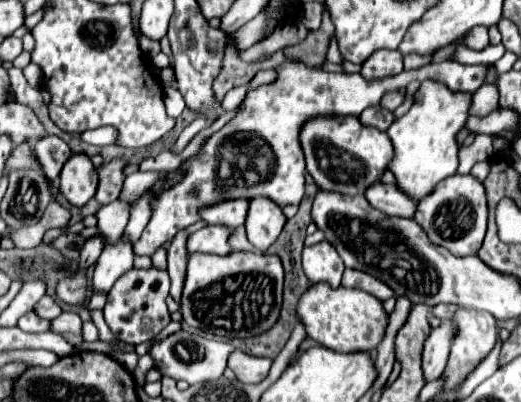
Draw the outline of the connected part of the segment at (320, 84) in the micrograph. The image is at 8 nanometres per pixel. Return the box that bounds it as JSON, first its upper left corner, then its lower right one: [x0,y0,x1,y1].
[133,60,489,256]

